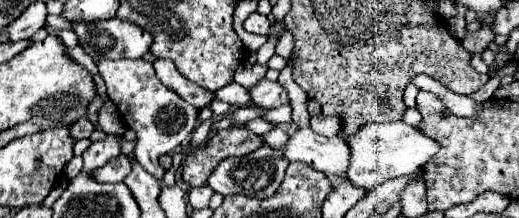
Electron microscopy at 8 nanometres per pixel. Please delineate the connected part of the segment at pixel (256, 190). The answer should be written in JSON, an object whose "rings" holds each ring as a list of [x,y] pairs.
{"rings":[[[261,146],[259,150],[251,152],[249,156],[241,156],[241,158],[229,158],[223,160],[215,172],[209,176],[209,186],[223,194],[243,194],[243,196],[251,196],[251,198],[269,198],[275,194],[275,190],[281,186],[285,170],[289,166],[289,160],[285,160],[283,154],[273,152],[267,146]]]}

